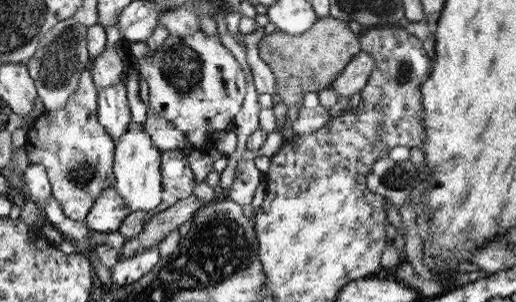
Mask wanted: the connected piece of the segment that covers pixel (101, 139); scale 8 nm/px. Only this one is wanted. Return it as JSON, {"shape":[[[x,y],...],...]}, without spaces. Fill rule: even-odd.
{"shape":[[[89,71],[81,76],[78,89],[66,106],[55,111],[45,111],[38,116],[27,131],[24,149],[30,165],[46,168],[53,196],[65,216],[81,222],[94,208],[95,198],[114,186],[114,154],[117,143],[107,134],[97,118],[98,88]]]}

